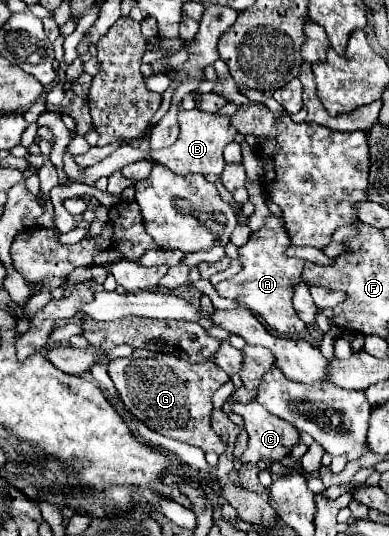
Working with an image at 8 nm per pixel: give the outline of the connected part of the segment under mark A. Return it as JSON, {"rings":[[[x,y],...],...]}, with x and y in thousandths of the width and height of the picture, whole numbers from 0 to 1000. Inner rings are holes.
{"rings":[[[686,424],[661,427],[656,435],[645,435],[640,450],[614,465],[625,506],[614,506],[604,517],[584,524],[568,524],[553,535],[553,543],[568,554],[614,562],[661,591],[671,591],[717,625],[758,625],[784,614],[784,603],[769,595],[748,565],[753,532],[774,521],[774,506],[784,491],[763,479],[733,476],[738,457],[748,457],[748,450],[733,427],[686,427]]]}

